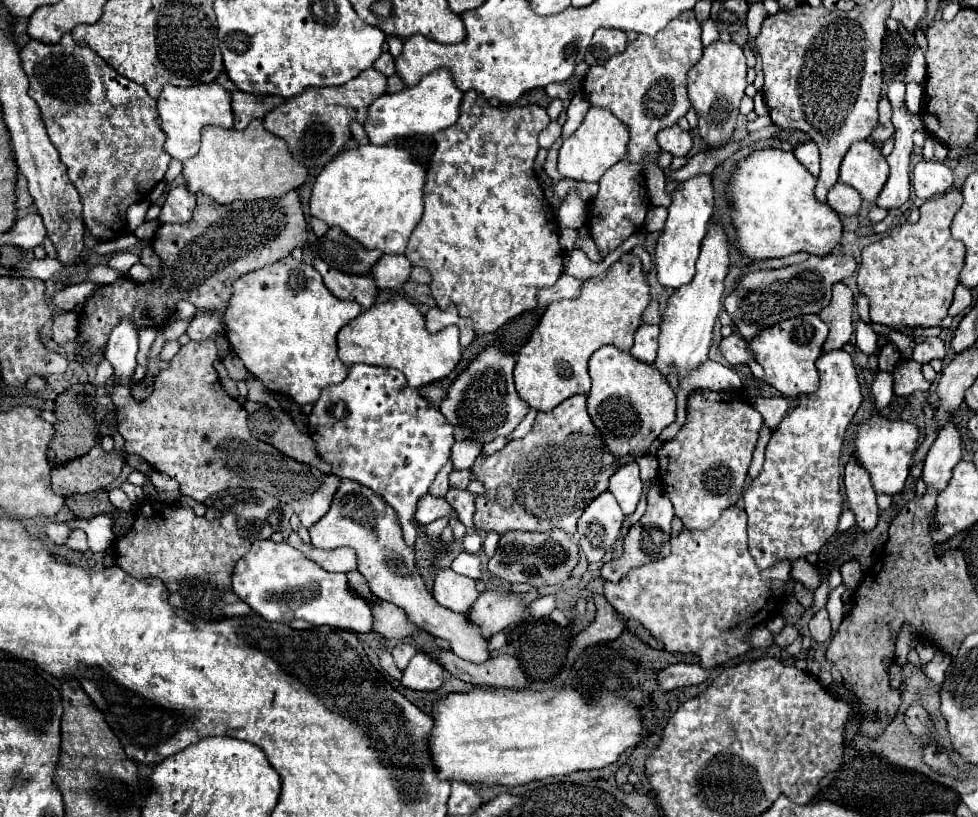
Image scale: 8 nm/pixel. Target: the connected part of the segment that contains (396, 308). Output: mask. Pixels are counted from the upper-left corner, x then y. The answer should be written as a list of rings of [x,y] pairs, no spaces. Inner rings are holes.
[[[388,299],[362,311],[360,317],[344,325],[338,333],[338,357],[344,365],[368,363],[378,367],[392,367],[406,375],[410,387],[424,387],[446,379],[460,361],[460,331],[456,325],[432,335],[426,331],[424,315],[406,299]]]

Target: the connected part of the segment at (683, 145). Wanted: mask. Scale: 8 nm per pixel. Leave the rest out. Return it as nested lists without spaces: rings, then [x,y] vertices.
[[[678,125],[662,129],[656,135],[656,139],[658,139],[658,145],[662,147],[662,151],[668,151],[674,157],[688,155],[688,151],[692,149],[692,135],[690,135],[690,131],[684,131]]]

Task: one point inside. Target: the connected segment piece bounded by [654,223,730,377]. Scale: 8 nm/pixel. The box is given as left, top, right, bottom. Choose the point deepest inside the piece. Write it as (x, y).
(692, 310)

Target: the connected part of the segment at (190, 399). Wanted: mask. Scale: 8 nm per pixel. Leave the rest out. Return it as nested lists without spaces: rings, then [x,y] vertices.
[[[206,339],[204,343],[186,343],[180,347],[180,351],[172,357],[170,367],[158,373],[154,381],[154,391],[142,403],[124,405],[124,409],[120,409],[118,433],[126,441],[126,451],[140,455],[156,471],[162,471],[172,479],[176,479],[180,483],[180,491],[192,497],[194,501],[204,503],[206,497],[228,487],[262,489],[292,505],[296,515],[306,527],[314,525],[330,509],[332,495],[340,485],[340,477],[324,475],[310,465],[298,463],[282,455],[272,445],[254,439],[248,429],[246,409],[224,391],[218,373],[214,369],[214,361],[216,361],[216,343],[212,339]]]

